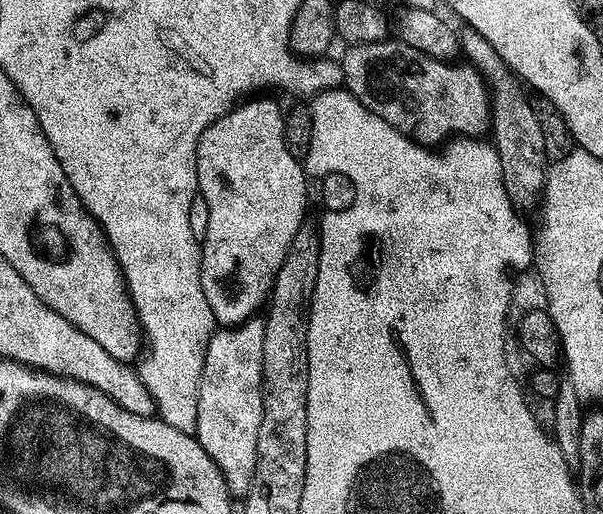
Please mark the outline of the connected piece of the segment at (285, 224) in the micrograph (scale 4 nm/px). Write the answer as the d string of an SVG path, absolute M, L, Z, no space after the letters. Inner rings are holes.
M250 98L239 103L226 116L221 116L216 122L212 122L202 132L198 139L196 149L196 174L198 175L198 190L208 202L208 234L200 242L202 250L202 269L200 270L200 282L204 290L204 298L208 298L208 306L212 306L212 314L215 321L222 326L237 326L245 320L251 319L258 307L265 305L270 298L270 292L274 288L274 275L280 270L284 258L288 254L288 246L292 246L292 238L296 238L296 230L307 219L306 216L306 183L308 177L303 165L292 154L288 154L288 146L284 146L284 108L281 108L274 100L258 100L262 98Z

